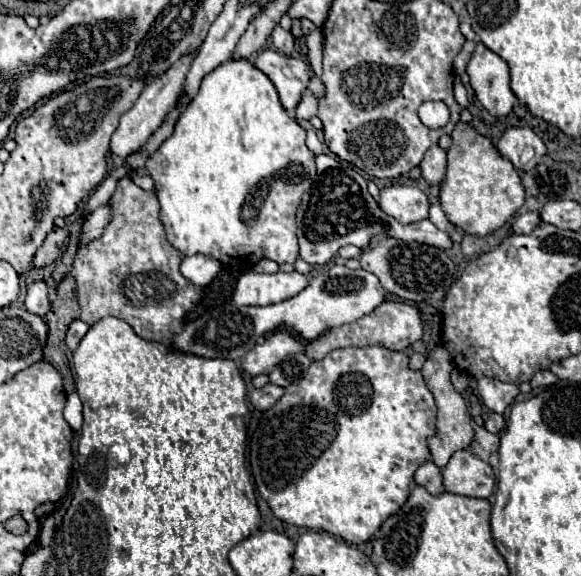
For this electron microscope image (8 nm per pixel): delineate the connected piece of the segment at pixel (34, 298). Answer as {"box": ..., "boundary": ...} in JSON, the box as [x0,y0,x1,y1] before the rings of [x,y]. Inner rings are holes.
{"box":[24,280,50,316],"boundary":[[[38,280],[32,282],[26,290],[26,300],[24,300],[24,308],[36,316],[44,316],[50,310],[50,300],[48,300],[48,286],[46,282]]]}

